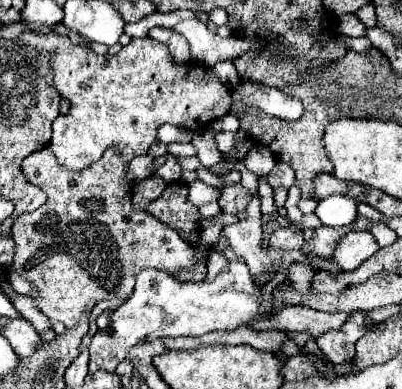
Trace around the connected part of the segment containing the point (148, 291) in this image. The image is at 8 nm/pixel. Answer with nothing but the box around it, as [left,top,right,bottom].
[89,262,273,372]

